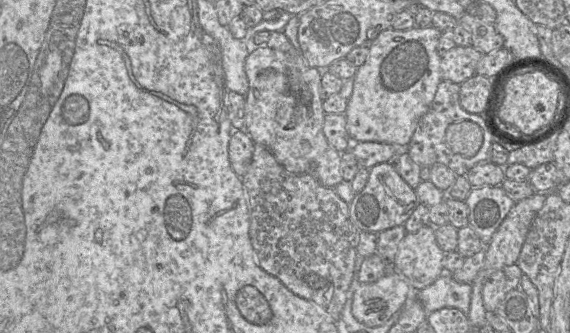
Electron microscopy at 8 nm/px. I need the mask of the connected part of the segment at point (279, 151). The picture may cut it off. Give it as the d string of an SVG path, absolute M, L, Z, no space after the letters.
M274 31L266 43L251 46L245 72L249 90L245 95L244 130L254 143L268 148L292 174L308 174L327 187L341 183L341 153L330 145L323 132L322 70L310 67L283 31Z

